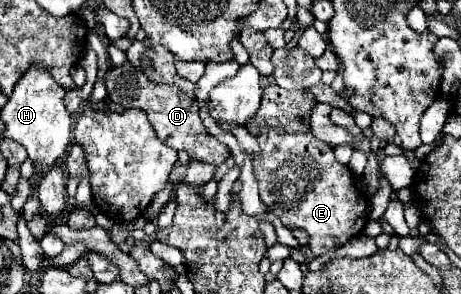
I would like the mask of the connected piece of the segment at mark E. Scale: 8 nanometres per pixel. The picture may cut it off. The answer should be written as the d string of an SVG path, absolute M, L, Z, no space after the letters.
M270 84L262 92L262 106L258 114L250 118L244 126L260 146L260 156L254 158L254 176L260 186L260 198L268 206L272 214L278 214L282 222L290 228L302 228L310 234L308 248L314 256L322 256L328 250L344 246L350 238L358 236L366 224L368 216L368 196L364 196L354 182L354 174L348 166L340 164L334 158L334 150L330 144L318 140L310 130L310 112L312 112L312 96L306 96L304 90L284 90L276 84Z

